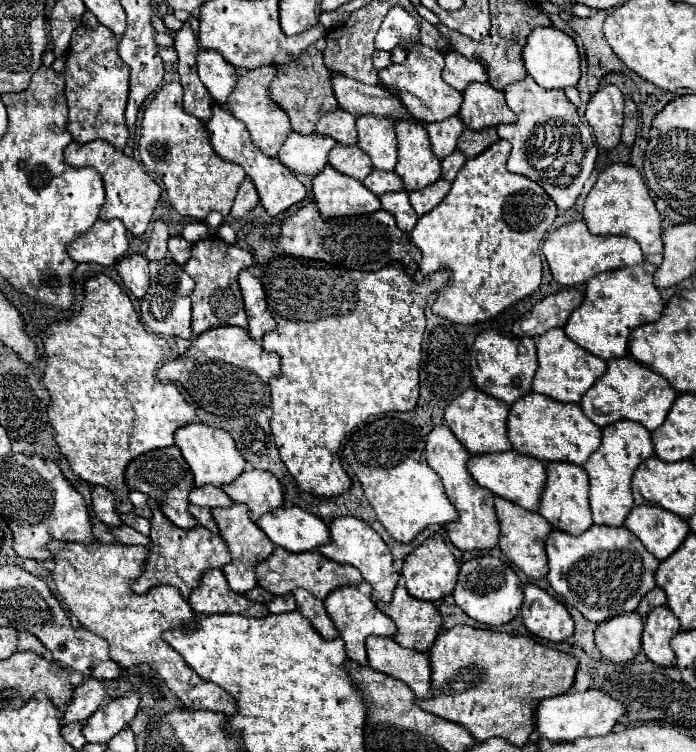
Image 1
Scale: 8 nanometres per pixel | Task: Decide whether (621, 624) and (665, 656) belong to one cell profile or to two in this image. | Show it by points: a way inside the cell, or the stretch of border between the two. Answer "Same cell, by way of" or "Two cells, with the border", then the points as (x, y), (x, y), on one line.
Two cells, with the border (642, 651), (641, 640), (644, 630), (645, 618)

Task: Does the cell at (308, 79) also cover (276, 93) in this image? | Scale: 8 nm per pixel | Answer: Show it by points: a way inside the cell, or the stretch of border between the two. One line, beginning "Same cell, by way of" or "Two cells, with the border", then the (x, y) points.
Same cell, by way of (304, 75)

